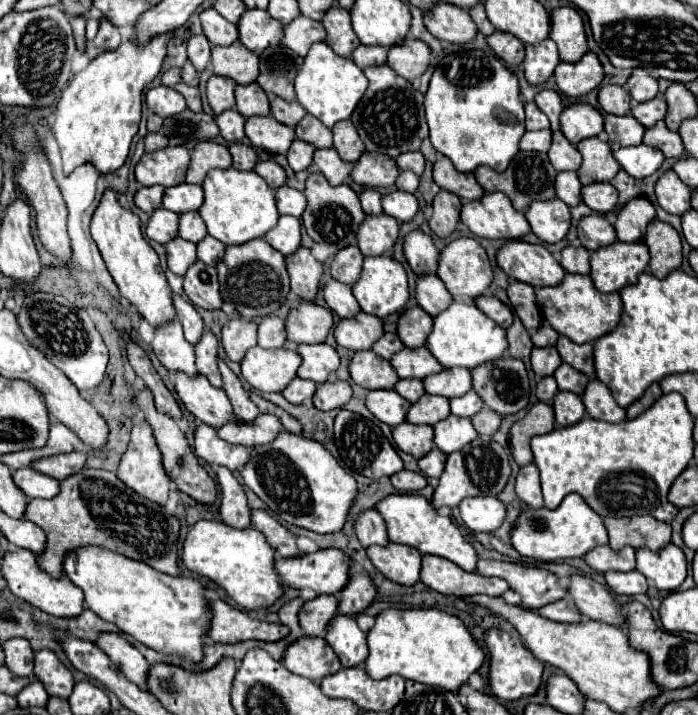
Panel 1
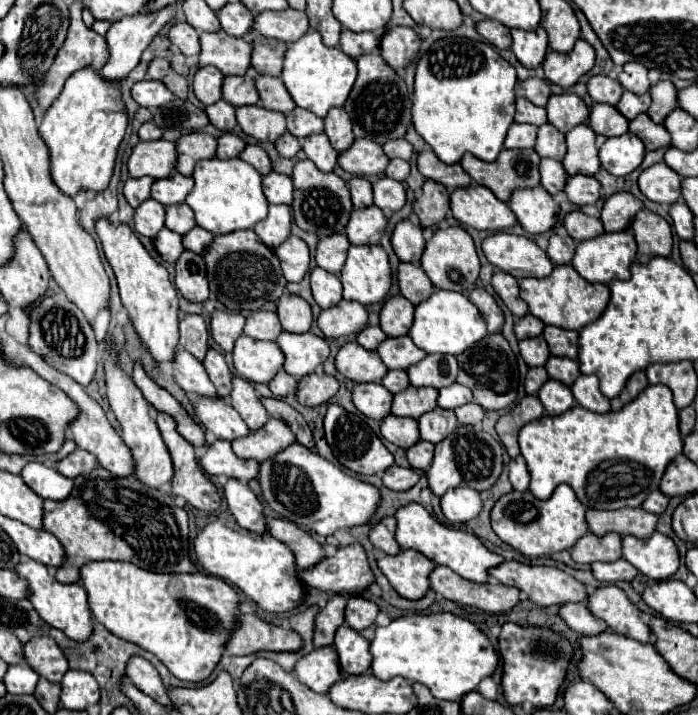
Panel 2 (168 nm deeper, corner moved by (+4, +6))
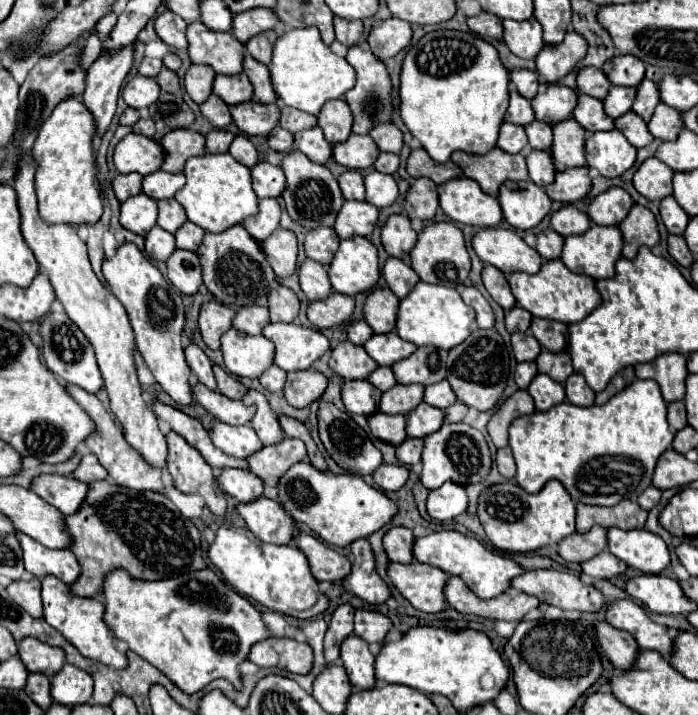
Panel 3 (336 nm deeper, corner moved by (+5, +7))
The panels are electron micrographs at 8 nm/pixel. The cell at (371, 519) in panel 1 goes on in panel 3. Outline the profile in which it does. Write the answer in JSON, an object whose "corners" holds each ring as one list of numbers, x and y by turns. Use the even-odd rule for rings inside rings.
{"corners":[[394,527,384,535,384,549,390,557,390,561,396,563,412,563,412,541,414,533,406,527]]}

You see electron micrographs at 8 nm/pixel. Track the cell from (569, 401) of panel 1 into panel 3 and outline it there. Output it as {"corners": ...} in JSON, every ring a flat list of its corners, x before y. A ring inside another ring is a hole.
{"corners":[[536,375,532,383,528,385,528,393,534,399,534,405,538,411,546,411,552,405,558,405,564,401,566,393,564,387,556,381,552,381,548,375]]}

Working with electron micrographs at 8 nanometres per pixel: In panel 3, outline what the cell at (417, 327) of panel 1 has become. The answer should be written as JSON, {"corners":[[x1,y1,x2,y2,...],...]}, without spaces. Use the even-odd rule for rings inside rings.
{"corners":[[372,289,364,301,364,319,374,333,390,333,396,327,400,299,390,289]]}

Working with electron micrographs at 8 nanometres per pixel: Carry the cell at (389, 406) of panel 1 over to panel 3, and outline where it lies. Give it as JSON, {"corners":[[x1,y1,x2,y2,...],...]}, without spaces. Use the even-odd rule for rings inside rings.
{"corners":[[346,381,340,391,344,407,350,413,366,415,366,417,372,415,374,411,378,411,380,395,382,395,382,391,378,391,368,381]]}

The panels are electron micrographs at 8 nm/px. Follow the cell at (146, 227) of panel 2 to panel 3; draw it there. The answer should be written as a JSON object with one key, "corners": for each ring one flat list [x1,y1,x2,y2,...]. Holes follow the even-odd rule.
{"corners":[[138,193,120,205,120,225,136,235,146,235,156,225,156,217,156,201,150,201,144,193]]}

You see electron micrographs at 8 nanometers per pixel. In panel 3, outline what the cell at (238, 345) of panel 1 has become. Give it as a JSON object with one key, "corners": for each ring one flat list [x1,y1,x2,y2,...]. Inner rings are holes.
{"corners":[[206,301,200,307,200,317,198,317,198,331,202,335,202,341,210,349,220,349,220,337,232,327,234,311,218,301]]}

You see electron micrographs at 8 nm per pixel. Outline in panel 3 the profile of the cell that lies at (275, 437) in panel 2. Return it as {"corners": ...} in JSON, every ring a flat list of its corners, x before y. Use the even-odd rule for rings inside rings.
{"corners":[[282,439,278,445,268,445,248,457,250,471,258,477,282,477,294,463,306,459,306,447,300,439]]}

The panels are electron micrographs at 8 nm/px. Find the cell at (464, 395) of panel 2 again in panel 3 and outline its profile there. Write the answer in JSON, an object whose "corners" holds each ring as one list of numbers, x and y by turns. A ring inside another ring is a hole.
{"corners":[[438,381,436,385,428,385,424,389,424,401,432,407,438,407,438,409,446,409,448,405,456,403,456,395,454,391,450,389,448,381]]}

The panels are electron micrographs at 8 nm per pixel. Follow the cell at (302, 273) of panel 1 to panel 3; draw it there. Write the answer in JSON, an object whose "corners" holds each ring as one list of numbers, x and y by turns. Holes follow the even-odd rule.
{"corners":[[276,229,276,233,272,233,272,237,268,237,268,241,262,241,260,247,278,277,288,277,296,271,298,243,296,243,296,235,292,231]]}

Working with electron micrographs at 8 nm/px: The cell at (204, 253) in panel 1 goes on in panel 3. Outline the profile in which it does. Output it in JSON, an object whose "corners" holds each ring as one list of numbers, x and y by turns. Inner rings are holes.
{"corners":[[186,221,186,223,174,233,174,237,176,237,176,247,178,247,178,249,196,251,196,249,200,247,200,243,202,243,204,229,198,227,198,225,194,225,194,223,190,223,190,221]]}

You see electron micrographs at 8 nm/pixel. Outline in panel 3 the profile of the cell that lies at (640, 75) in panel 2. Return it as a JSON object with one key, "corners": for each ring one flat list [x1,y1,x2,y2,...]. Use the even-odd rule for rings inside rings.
{"corners":[[614,55,602,71,614,85,624,87,638,87,644,79,644,63,632,55]]}

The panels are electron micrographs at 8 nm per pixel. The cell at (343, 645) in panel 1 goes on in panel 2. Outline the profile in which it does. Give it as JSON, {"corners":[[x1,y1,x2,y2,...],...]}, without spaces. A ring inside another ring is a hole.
{"corners":[[341,626,335,634,335,650,339,654,339,664,345,674,363,674,371,666,369,642,353,628]]}

